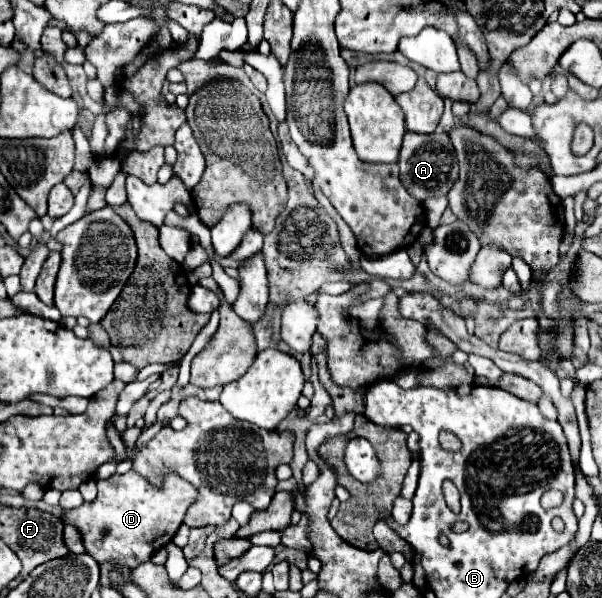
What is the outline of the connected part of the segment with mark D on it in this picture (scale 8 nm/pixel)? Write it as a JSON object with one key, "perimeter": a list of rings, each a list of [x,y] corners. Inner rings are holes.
{"perimeter":[[[130,470],[122,476],[114,474],[108,480],[98,480],[98,496],[94,502],[84,502],[80,508],[68,510],[64,516],[66,524],[74,524],[84,540],[86,552],[96,560],[96,562],[114,562],[120,566],[140,566],[142,562],[150,560],[152,554],[158,550],[158,544],[152,544],[154,540],[168,536],[172,538],[176,530],[180,528],[186,510],[196,502],[198,490],[194,490],[192,484],[182,480],[176,474],[168,474],[164,480],[164,488],[158,490],[154,488],[146,478],[142,478],[138,472]]]}

